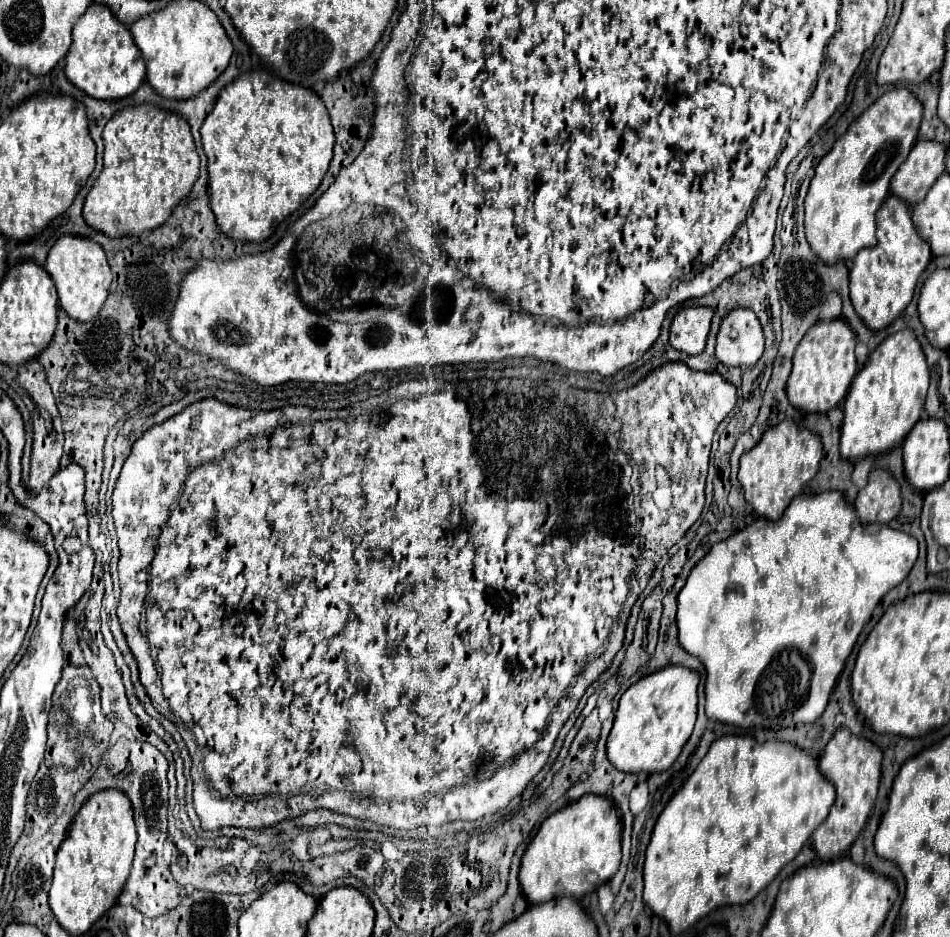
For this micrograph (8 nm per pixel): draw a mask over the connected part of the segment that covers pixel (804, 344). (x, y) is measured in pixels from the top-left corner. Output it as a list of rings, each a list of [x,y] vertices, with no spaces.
[[[836,318],[836,320],[816,322],[806,332],[794,354],[794,366],[786,386],[790,404],[798,410],[820,412],[820,414],[826,414],[828,410],[838,406],[846,398],[850,382],[858,372],[854,346],[856,346],[856,334],[846,320]]]

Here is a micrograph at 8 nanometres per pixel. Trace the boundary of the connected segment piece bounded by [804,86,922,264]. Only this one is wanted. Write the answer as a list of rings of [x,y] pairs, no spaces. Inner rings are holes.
[[[894,88],[880,96],[872,106],[868,106],[846,130],[842,138],[836,140],[834,148],[820,160],[816,166],[816,174],[810,182],[810,190],[806,196],[806,238],[808,244],[826,260],[826,264],[834,264],[838,258],[854,258],[858,250],[866,246],[876,244],[876,212],[880,204],[886,200],[890,194],[890,180],[896,174],[898,166],[906,160],[908,152],[912,150],[916,138],[918,138],[918,128],[922,120],[922,104],[918,98],[908,90],[908,88]]]

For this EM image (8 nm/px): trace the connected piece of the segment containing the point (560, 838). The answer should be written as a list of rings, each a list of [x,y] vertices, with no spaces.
[[[590,794],[570,802],[548,816],[534,840],[528,844],[520,866],[522,894],[530,904],[542,904],[562,896],[580,900],[584,894],[594,892],[600,884],[610,882],[610,878],[618,872],[622,856],[620,834],[622,824],[608,798]]]

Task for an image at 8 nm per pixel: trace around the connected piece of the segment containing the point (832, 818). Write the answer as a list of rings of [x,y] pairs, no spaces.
[[[842,726],[836,730],[820,756],[820,772],[836,786],[836,802],[830,808],[828,818],[812,834],[812,848],[820,858],[834,860],[850,850],[874,808],[882,780],[882,750]]]

